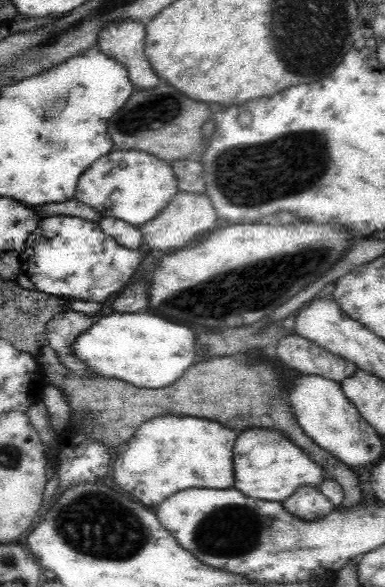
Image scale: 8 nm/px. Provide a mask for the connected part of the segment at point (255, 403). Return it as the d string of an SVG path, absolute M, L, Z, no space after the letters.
M42 347L36 361L44 377L44 383L58 387L60 393L66 397L68 409L70 409L70 423L76 431L80 431L80 435L84 433L86 441L102 443L104 447L120 445L128 441L142 423L162 415L196 415L200 419L212 419L212 421L224 423L224 427L232 427L232 429L236 427L240 431L248 427L272 427L274 431L284 433L302 451L306 451L310 459L318 463L330 479L342 485L344 509L364 499L364 493L358 485L358 475L356 475L358 471L354 471L352 467L336 459L330 451L316 445L304 433L300 423L294 421L296 417L292 415L294 413L292 407L286 405L288 401L282 401L282 395L280 395L280 387L284 387L284 377L270 363L262 363L256 359L248 359L246 363L246 361L234 361L234 357L214 357L210 361L188 367L186 373L176 383L158 391L154 389L148 391L148 389L132 387L130 383L120 383L118 379L74 377L72 371L60 363L52 347Z

